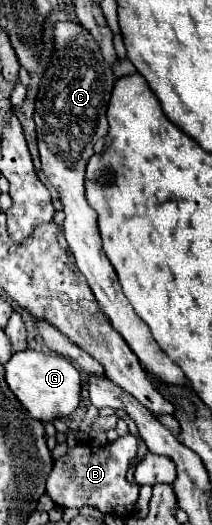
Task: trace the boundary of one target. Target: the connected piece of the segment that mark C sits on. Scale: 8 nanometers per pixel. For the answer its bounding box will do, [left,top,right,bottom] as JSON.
[35,21,185,385]

